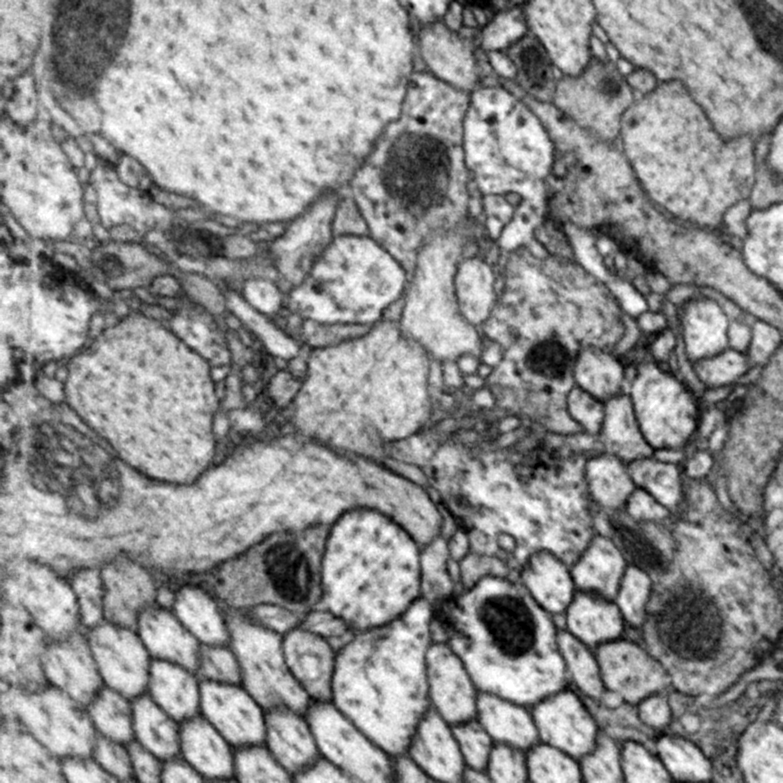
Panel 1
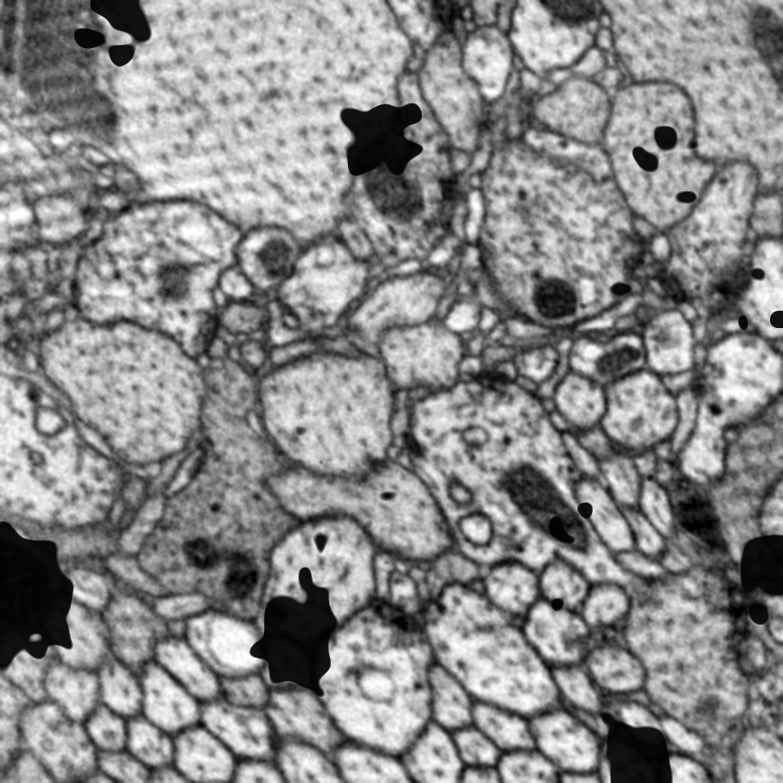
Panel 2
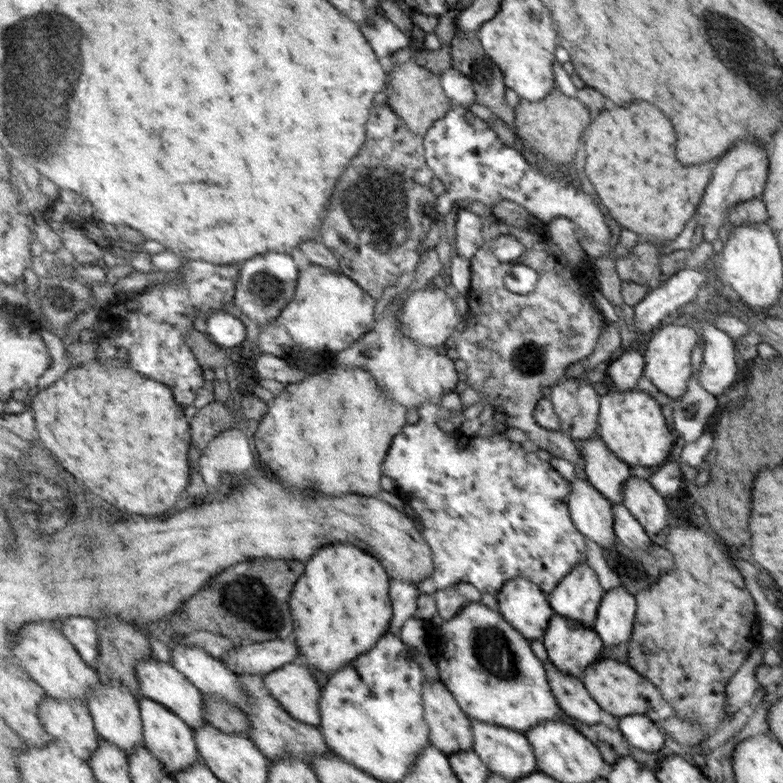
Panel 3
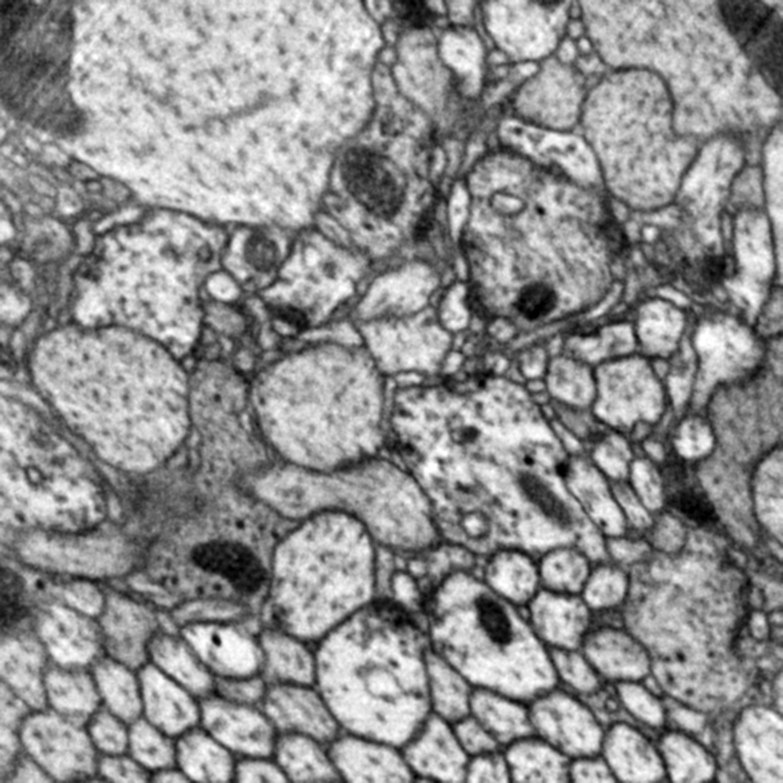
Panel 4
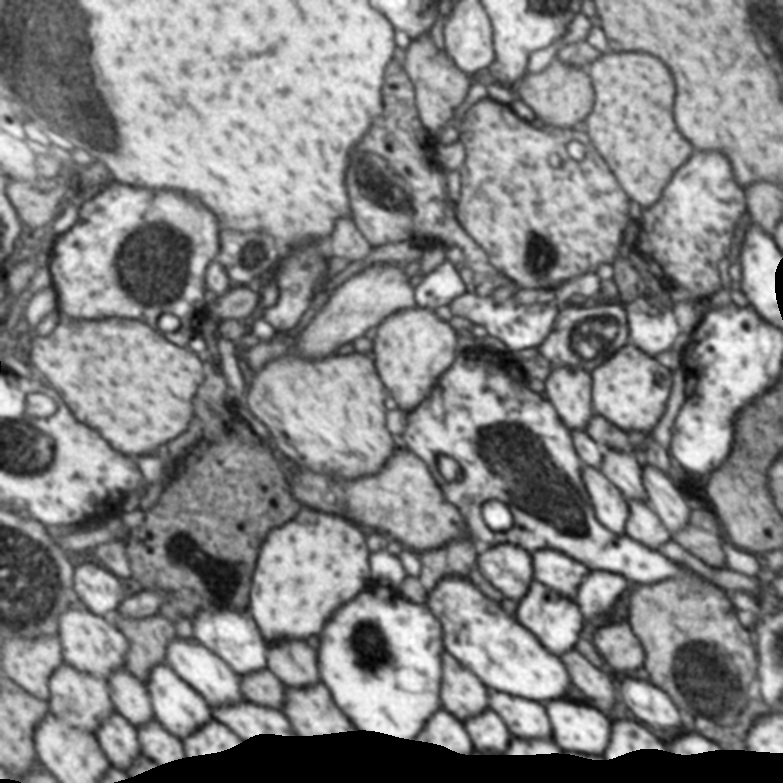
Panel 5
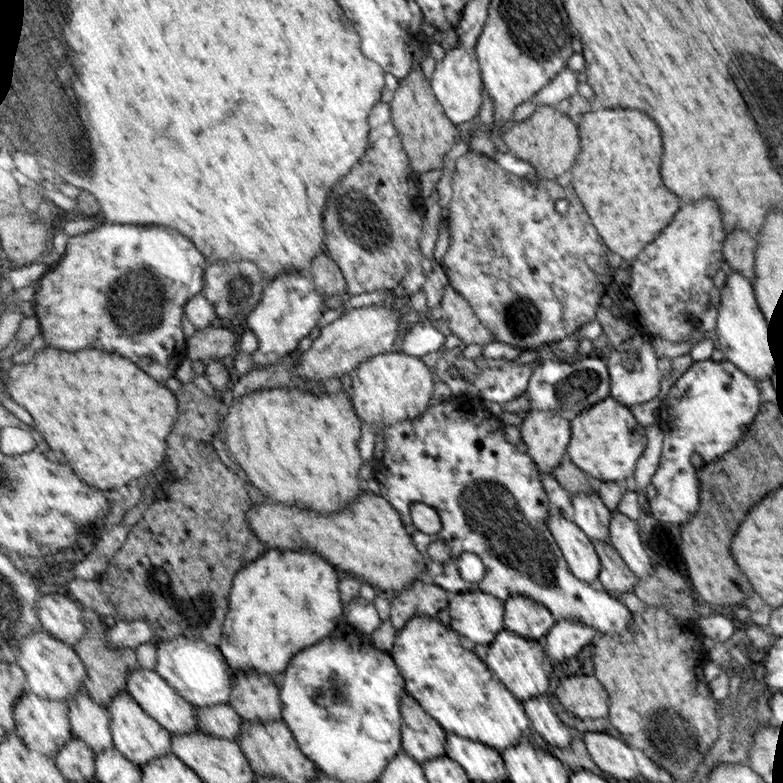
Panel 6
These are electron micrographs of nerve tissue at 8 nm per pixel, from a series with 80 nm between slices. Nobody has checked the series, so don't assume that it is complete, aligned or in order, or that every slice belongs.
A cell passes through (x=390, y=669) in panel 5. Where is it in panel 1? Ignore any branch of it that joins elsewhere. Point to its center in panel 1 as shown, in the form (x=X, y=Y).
(x=381, y=683)

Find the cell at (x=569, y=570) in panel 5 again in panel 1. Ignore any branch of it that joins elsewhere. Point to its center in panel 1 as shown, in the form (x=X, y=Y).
(x=601, y=571)

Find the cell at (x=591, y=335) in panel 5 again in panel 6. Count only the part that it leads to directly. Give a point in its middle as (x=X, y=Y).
(x=570, y=389)

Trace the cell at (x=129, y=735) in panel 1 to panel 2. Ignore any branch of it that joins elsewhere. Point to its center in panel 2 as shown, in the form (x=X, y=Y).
(x=110, y=732)

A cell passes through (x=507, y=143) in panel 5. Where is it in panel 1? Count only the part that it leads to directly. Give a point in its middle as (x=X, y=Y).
(x=557, y=307)

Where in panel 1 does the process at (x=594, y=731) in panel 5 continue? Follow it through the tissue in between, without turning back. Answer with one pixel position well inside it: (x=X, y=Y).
(x=564, y=723)

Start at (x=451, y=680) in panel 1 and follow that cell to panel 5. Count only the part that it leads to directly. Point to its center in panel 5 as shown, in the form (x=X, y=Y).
(x=464, y=693)

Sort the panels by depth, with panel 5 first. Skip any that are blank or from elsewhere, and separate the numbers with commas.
5, 6, 2, 4, 3, 1

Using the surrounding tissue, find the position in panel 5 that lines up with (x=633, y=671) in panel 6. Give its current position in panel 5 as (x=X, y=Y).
(x=666, y=614)

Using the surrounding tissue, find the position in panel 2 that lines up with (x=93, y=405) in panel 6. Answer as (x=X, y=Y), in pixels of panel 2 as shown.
(x=127, y=383)

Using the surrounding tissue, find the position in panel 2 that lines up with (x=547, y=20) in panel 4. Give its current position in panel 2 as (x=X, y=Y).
(x=572, y=27)

